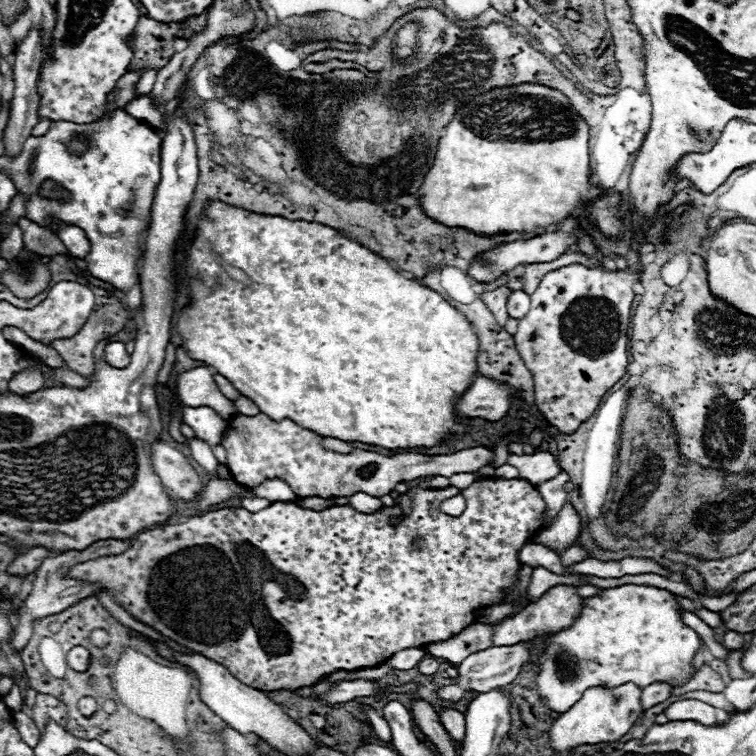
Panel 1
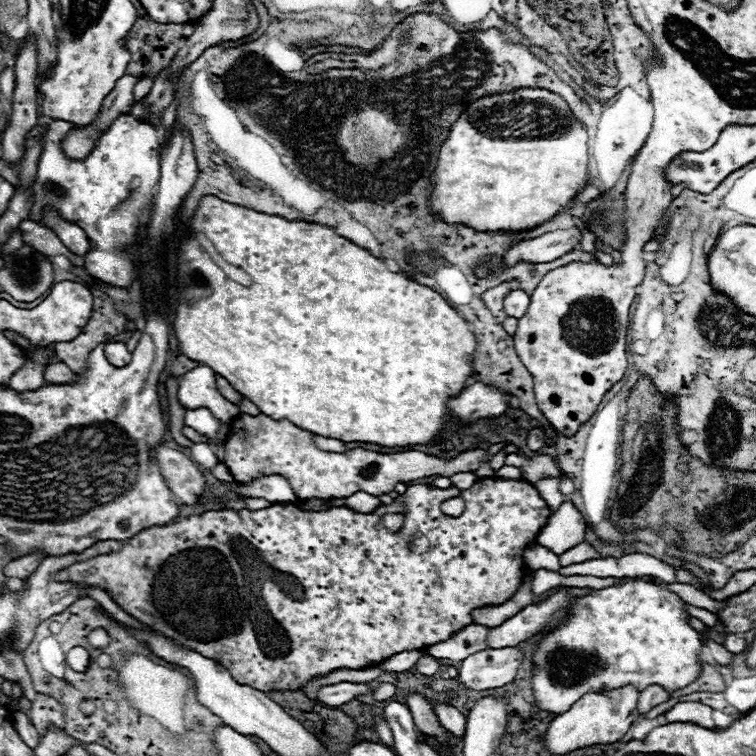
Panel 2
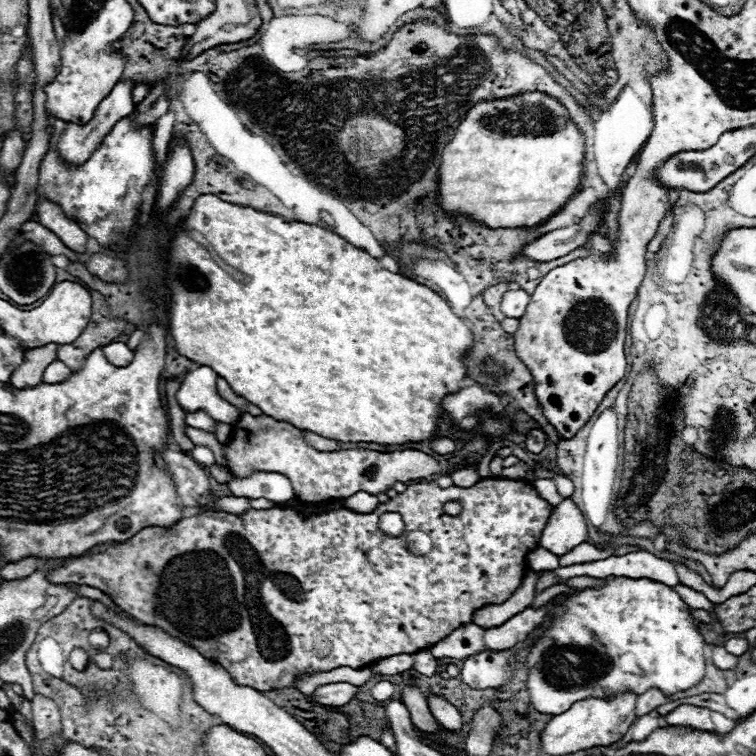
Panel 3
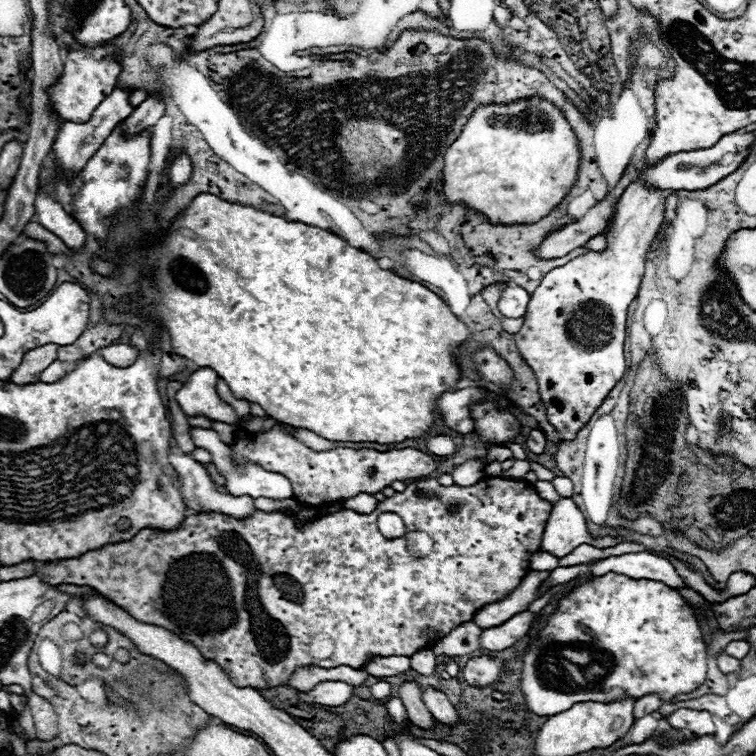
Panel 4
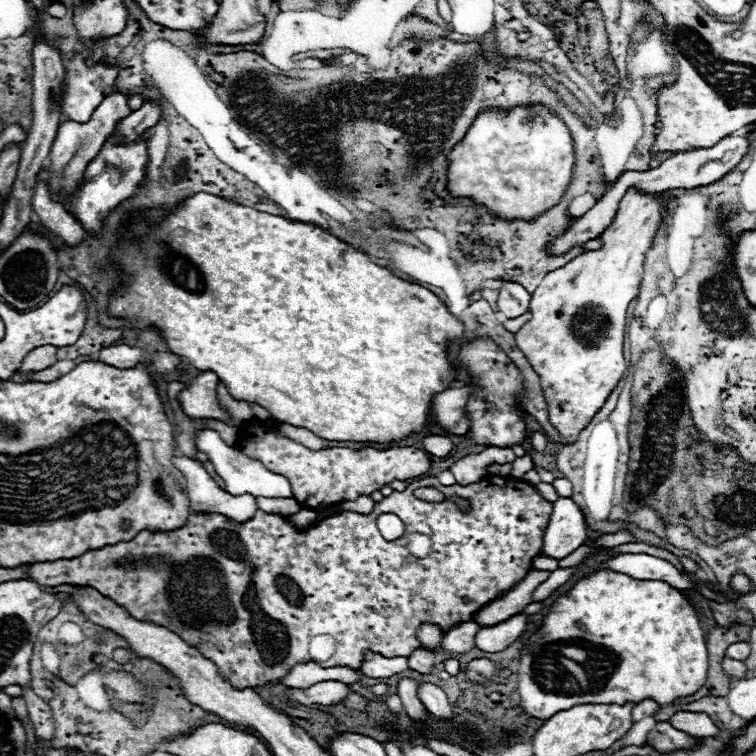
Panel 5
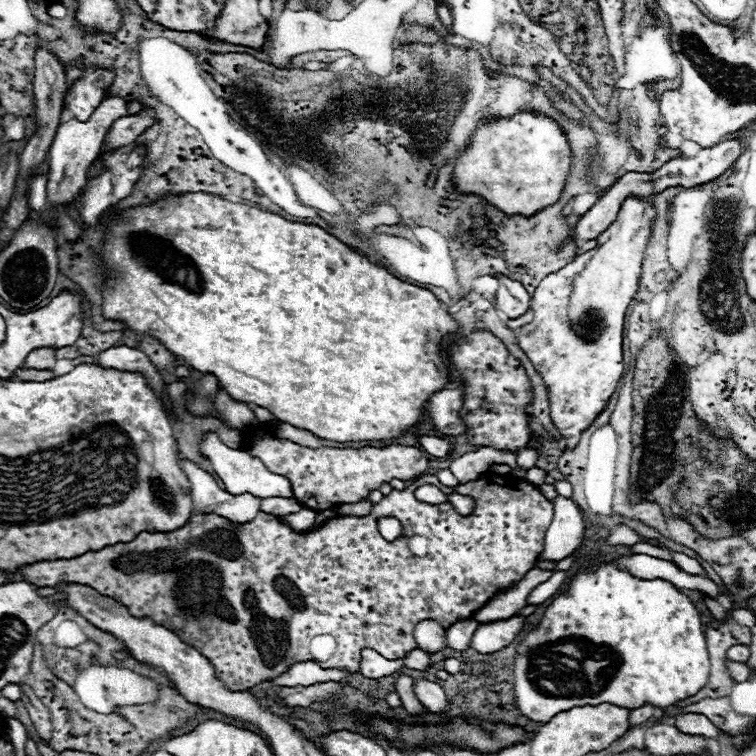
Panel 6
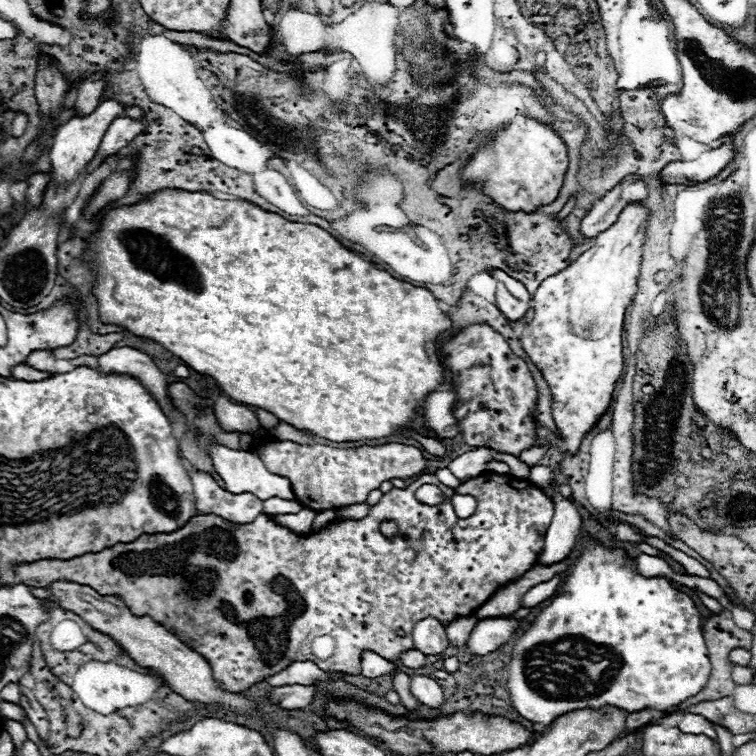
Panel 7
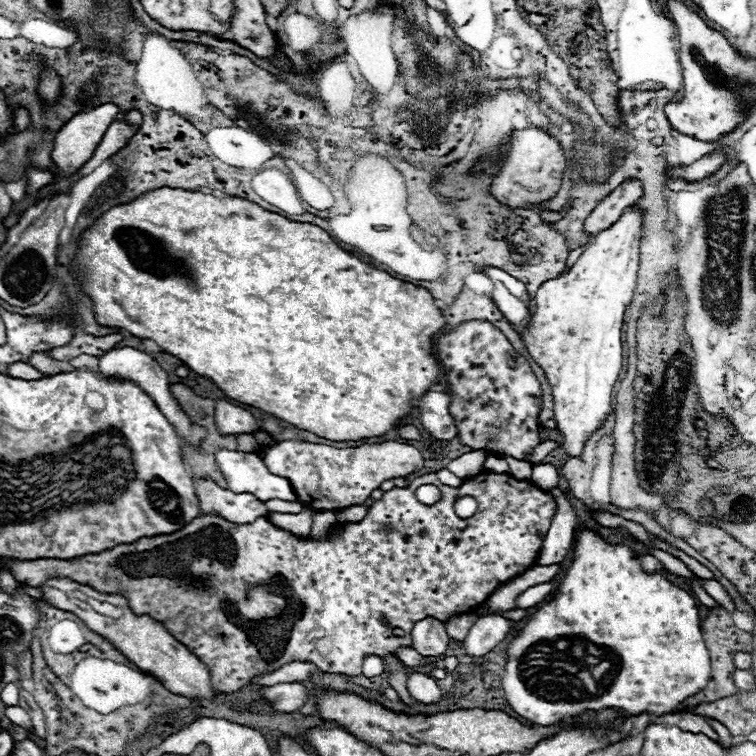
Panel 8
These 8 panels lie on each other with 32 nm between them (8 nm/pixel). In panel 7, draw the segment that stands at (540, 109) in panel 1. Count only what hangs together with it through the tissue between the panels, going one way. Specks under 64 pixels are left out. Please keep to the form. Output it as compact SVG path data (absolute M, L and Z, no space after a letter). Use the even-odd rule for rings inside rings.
M526 118L524 126L508 126L506 132L498 134L494 144L478 150L462 170L462 178L484 182L484 194L510 212L534 212L536 208L556 200L566 170L568 152L564 142L548 126Z

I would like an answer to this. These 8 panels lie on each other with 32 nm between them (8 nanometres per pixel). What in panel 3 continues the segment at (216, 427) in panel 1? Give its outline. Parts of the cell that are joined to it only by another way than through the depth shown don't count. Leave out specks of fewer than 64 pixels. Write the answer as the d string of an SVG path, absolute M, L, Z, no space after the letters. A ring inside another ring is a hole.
M206 412L186 414L186 424L192 426L192 428L198 428L198 430L212 430L212 432L214 432L214 426L216 426L216 422Z

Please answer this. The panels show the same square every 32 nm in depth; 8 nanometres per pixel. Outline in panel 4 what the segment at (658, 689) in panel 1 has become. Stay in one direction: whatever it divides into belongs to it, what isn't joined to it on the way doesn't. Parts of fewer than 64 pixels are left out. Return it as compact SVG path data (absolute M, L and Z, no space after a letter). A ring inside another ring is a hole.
M648 694L648 696L640 698L640 700L634 704L634 718L638 720L638 718L642 718L642 716L646 716L646 714L652 714L652 712L656 712L660 706L662 706L662 702L656 698L656 694Z

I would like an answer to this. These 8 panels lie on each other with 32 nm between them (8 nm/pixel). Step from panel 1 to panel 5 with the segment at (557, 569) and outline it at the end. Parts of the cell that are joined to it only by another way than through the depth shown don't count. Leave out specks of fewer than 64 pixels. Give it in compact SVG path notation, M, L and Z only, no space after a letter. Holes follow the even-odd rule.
M538 554L538 556L534 558L532 566L534 566L536 570L550 570L550 572L552 572L552 570L558 568L558 560L554 560L554 558L546 558L546 556Z

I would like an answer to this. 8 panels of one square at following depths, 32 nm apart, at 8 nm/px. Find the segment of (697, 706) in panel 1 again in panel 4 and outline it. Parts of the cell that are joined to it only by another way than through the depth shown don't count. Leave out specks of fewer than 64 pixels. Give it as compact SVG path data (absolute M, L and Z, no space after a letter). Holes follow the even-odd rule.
M680 708L674 714L668 716L668 722L672 728L678 730L686 730L690 734L696 736L704 736L704 734L716 734L716 726L712 722L712 716L704 710L686 710Z

